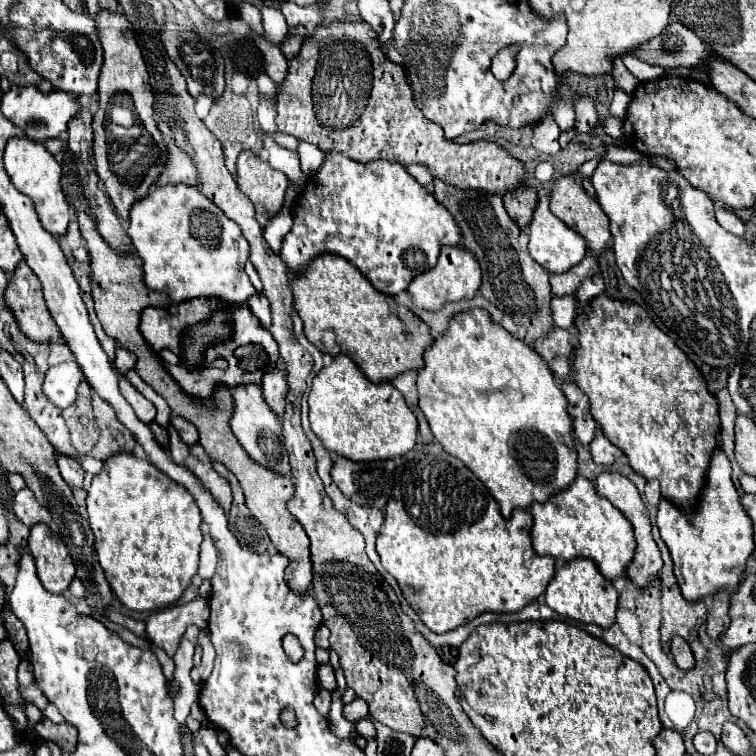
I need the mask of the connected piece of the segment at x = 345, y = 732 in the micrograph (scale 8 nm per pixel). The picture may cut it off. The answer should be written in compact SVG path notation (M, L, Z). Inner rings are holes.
M339 665L338 669L335 671L335 676L337 688L331 693L331 706L328 715L329 727L332 733L334 733L338 738L349 740L354 725L353 723L345 720L342 713L342 696L347 689L347 686L341 665Z

